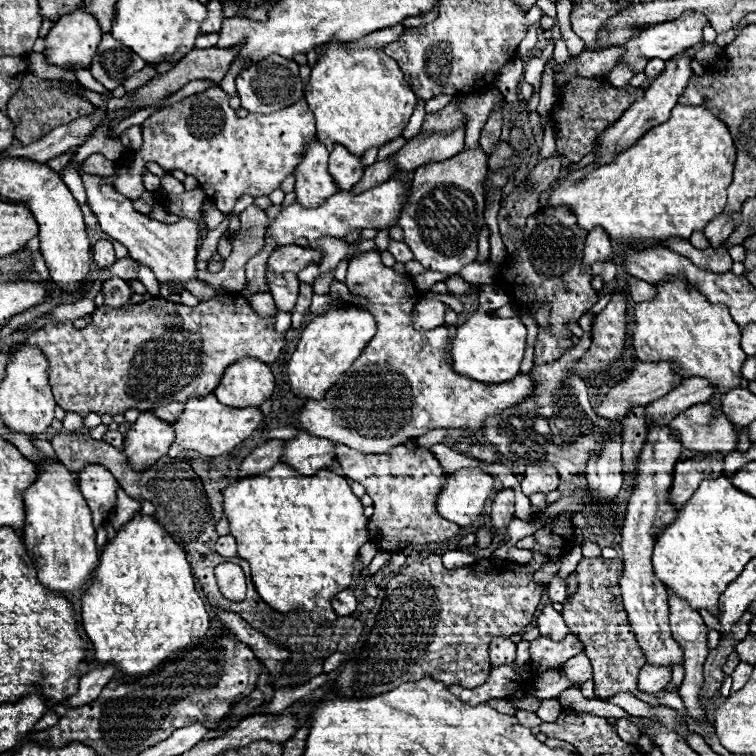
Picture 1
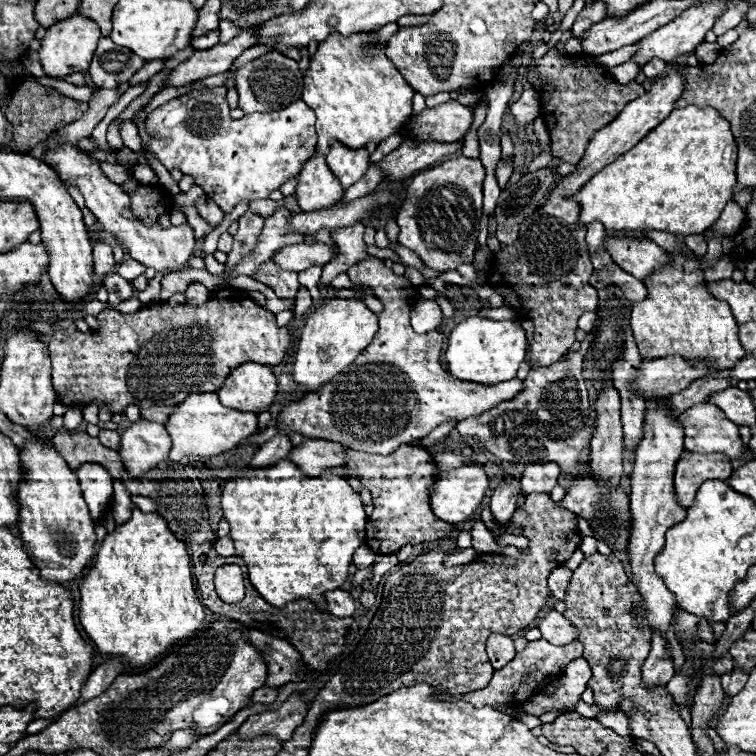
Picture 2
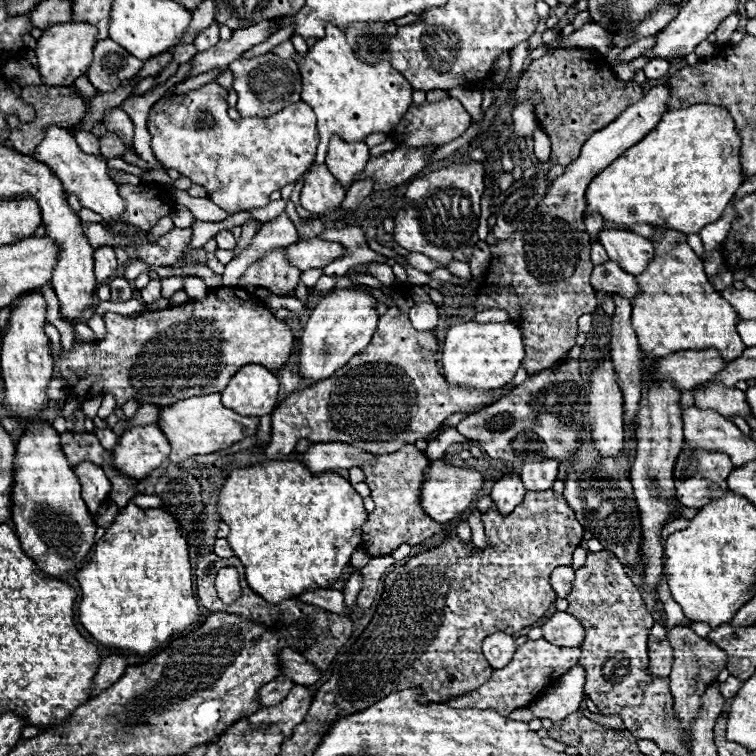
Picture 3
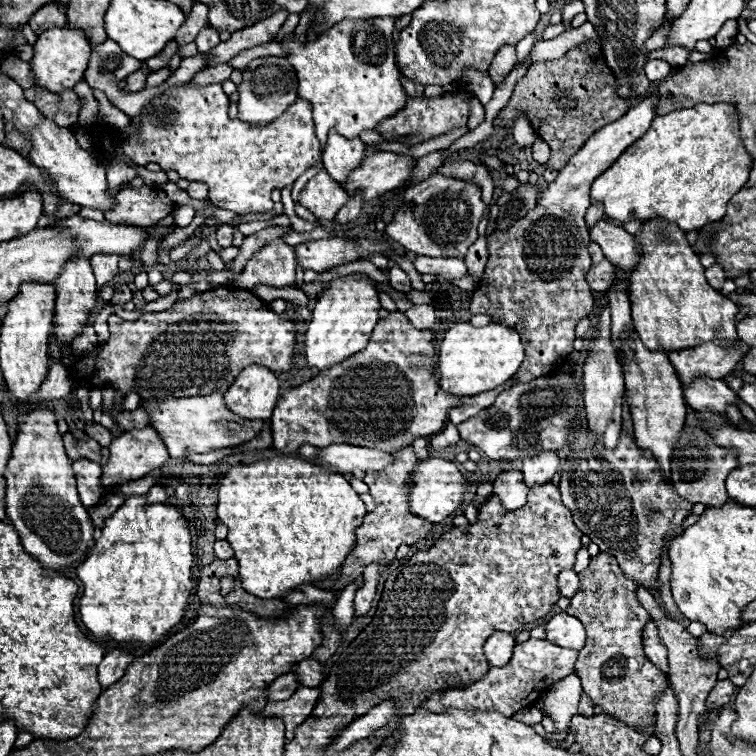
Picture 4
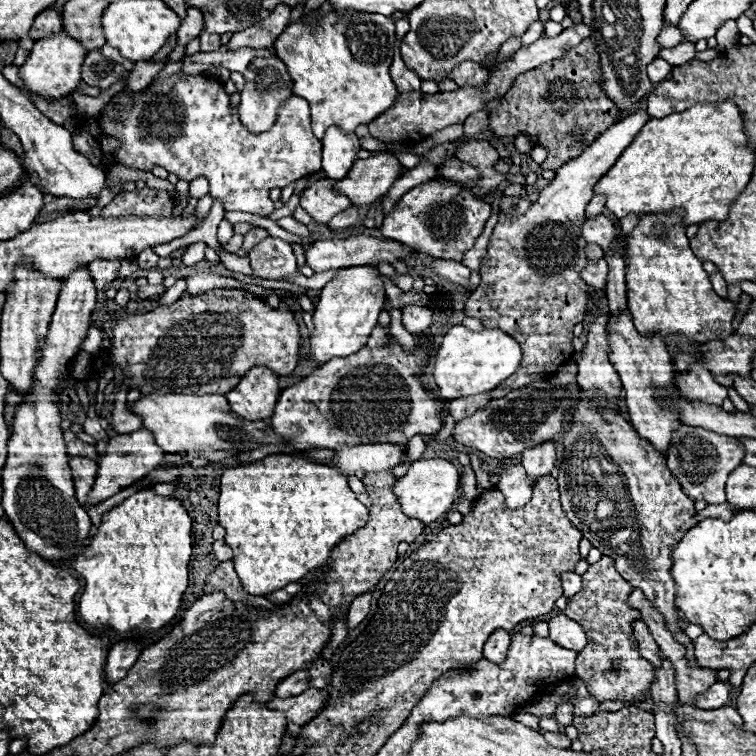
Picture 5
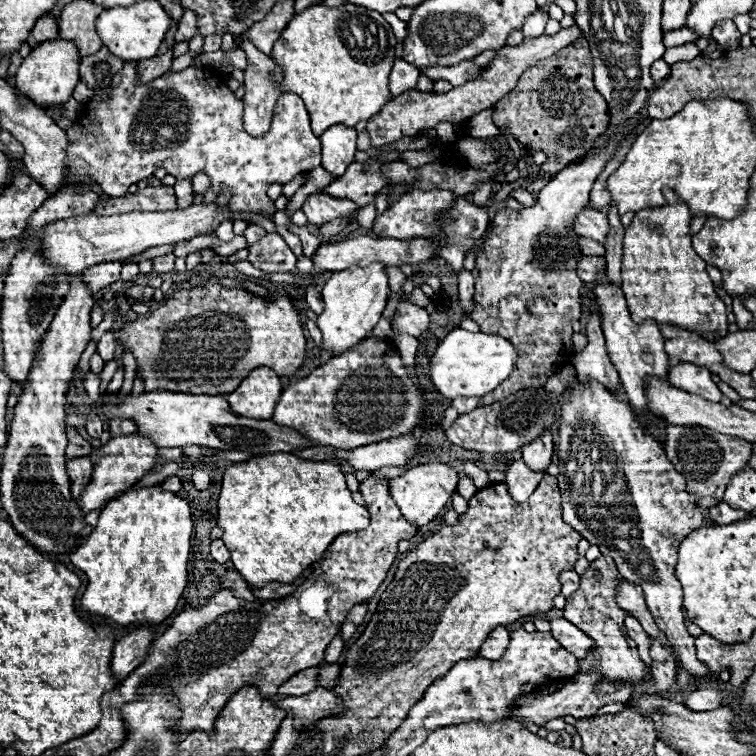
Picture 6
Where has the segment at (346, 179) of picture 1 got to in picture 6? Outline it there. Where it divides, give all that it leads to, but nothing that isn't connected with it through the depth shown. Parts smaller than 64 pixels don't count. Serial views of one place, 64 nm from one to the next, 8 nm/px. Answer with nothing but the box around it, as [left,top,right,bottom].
[322,126,356,176]

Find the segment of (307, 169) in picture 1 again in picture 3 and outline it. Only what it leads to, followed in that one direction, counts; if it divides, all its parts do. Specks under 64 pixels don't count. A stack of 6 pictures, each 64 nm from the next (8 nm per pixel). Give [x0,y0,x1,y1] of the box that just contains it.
[300,164,346,216]

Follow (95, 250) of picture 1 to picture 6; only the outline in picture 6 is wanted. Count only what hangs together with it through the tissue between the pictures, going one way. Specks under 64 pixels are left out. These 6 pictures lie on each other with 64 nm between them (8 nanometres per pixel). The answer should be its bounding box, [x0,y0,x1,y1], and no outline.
[82,262,122,292]

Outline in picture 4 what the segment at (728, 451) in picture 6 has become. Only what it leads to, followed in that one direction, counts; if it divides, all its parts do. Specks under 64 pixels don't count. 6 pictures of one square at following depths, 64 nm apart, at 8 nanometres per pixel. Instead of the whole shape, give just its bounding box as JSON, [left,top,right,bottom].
[672,428,738,506]

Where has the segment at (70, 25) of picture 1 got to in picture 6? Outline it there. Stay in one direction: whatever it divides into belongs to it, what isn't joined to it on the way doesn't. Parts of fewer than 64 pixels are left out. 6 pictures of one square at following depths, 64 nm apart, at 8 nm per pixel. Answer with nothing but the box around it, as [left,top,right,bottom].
[16,38,80,108]

